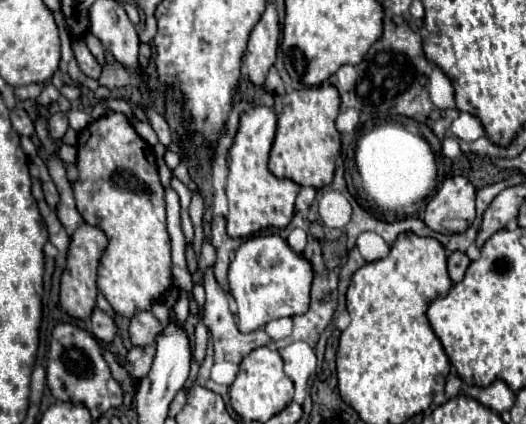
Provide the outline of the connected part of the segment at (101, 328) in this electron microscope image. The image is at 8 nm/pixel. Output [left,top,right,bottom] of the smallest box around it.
[90,309,116,343]

